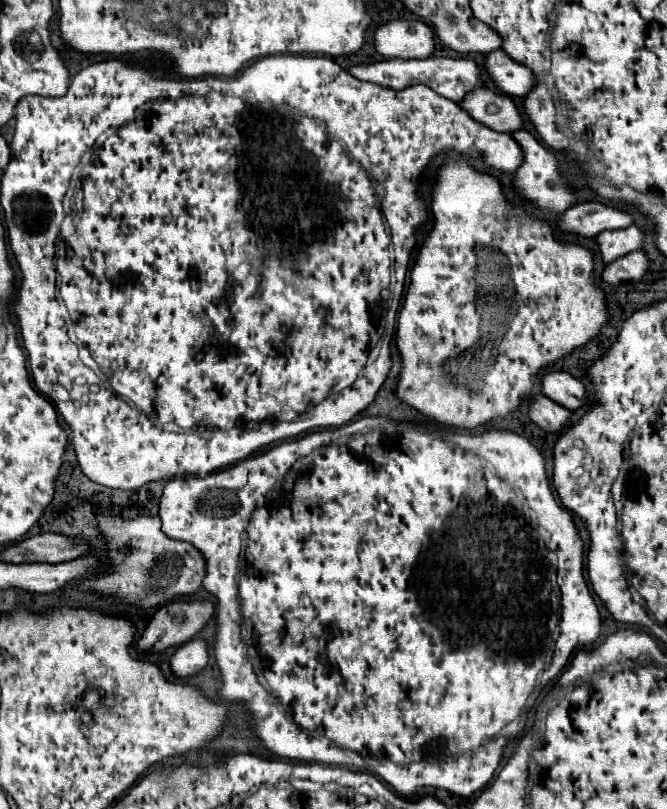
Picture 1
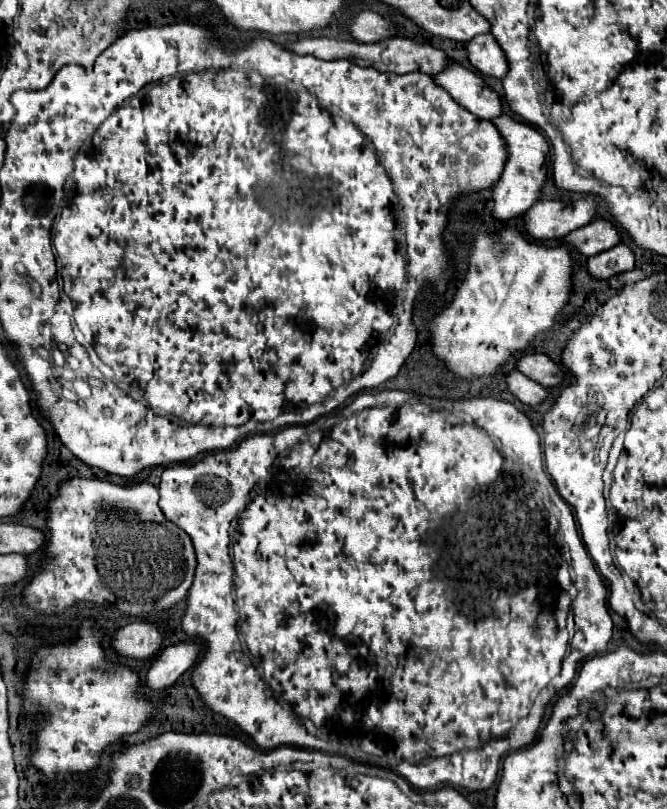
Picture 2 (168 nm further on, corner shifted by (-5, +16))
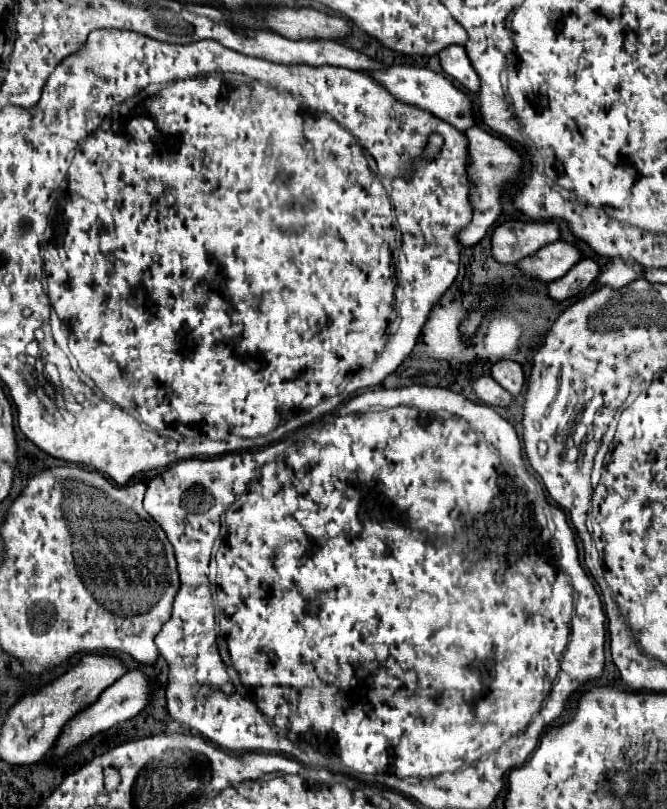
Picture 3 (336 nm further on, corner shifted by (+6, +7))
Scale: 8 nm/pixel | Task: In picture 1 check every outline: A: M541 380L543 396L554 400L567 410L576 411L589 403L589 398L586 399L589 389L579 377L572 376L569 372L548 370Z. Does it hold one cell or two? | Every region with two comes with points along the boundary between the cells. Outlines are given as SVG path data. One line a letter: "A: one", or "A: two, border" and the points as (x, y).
A: one

